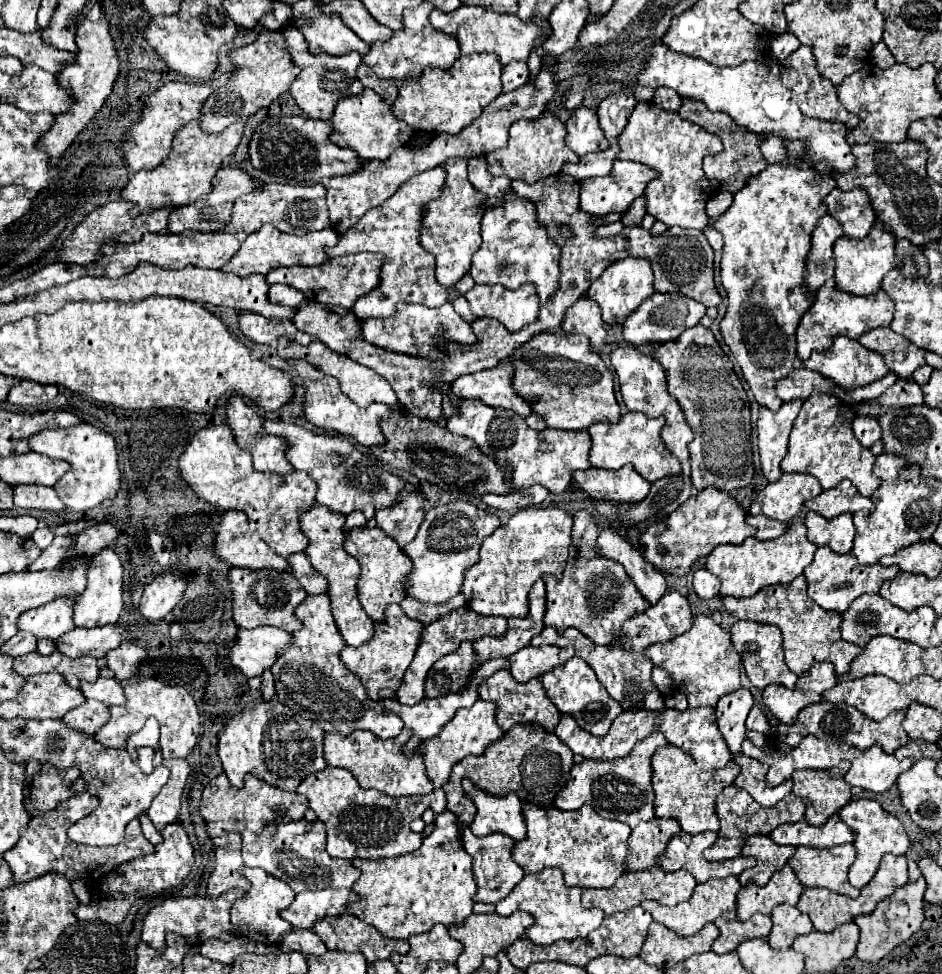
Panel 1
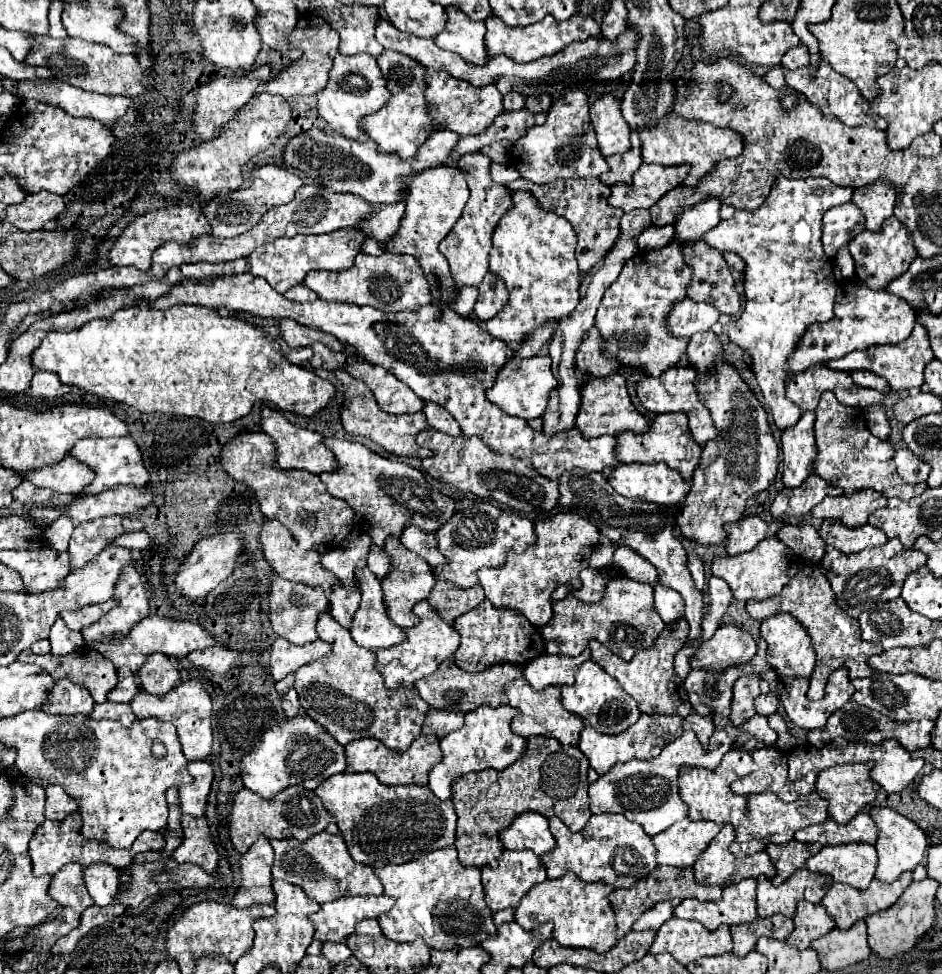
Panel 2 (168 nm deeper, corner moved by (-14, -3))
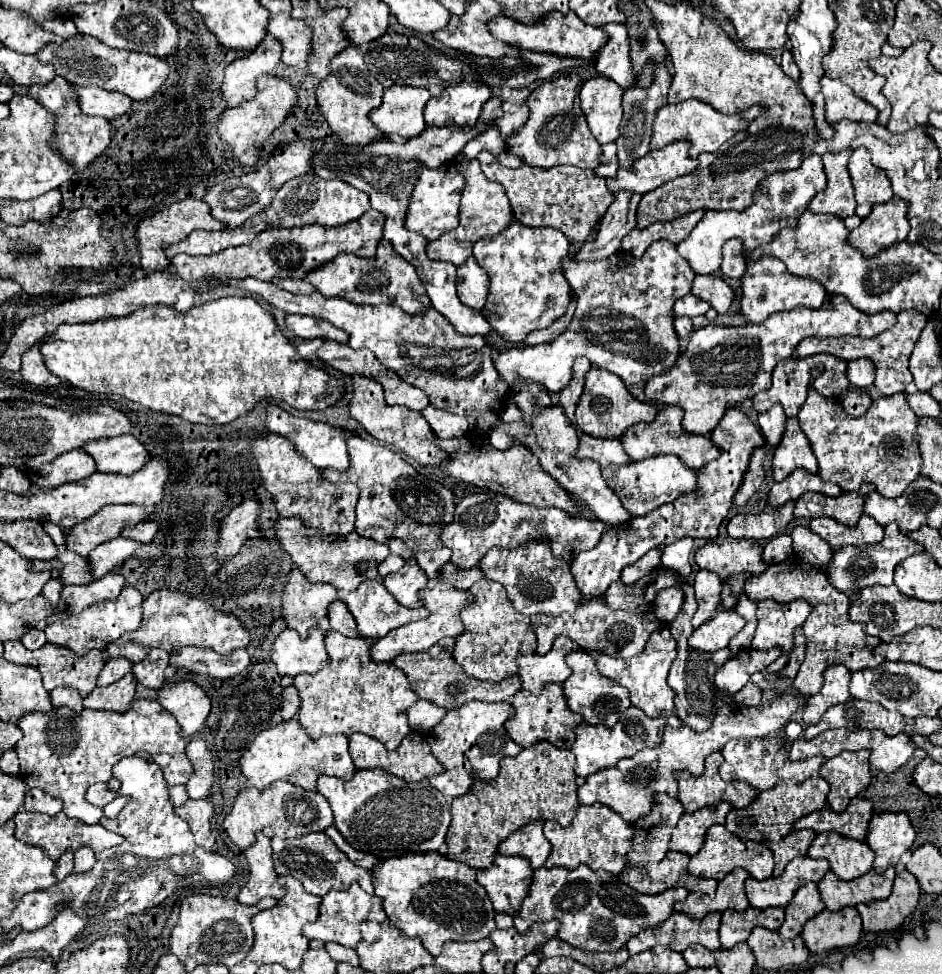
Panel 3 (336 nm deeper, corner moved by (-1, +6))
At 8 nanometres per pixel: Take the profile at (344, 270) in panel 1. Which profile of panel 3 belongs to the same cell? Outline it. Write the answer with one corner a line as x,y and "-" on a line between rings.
389,240
379,242
373,258
357,258
351,254
339,254
337,258
311,270
305,276
305,280
311,282
321,294
349,298
349,302
357,302
357,304
397,304
401,310
409,314
423,312
431,304
425,292
425,286
419,280
413,264
401,258

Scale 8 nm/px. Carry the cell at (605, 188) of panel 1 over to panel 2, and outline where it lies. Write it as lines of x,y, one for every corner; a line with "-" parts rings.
642,163
634,175
630,185
616,183
612,185
610,205
620,207
624,211
632,211
638,207
650,209
664,193
684,183
690,167
686,165
646,165

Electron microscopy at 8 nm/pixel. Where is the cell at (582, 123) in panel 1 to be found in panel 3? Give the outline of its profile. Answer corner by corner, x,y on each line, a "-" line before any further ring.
589,78
581,88
581,110
587,118
589,130
599,144
615,142
619,136
619,122
623,118
621,96
623,88
609,78

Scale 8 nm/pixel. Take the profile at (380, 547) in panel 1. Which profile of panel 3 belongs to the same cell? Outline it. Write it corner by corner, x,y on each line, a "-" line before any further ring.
389,540
387,542
391,550
397,550
401,548
401,558
405,560
405,566
395,572
395,574
387,574
383,584
385,588
393,594
393,598
405,606
405,608
417,608
421,606
419,604
419,598
417,598
417,592
421,588
425,588
427,584
427,578
425,578
425,572
417,566
417,560
413,558
413,550
401,540

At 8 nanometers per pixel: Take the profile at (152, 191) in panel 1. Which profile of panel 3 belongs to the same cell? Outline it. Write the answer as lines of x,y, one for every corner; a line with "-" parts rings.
263,74
257,78
257,94
253,100
241,102
239,106
229,108
219,116
217,134
223,144
229,144
233,158
239,160
247,150
259,150
263,142
269,140
273,130
285,120
287,112
293,108
295,100
297,100
297,94
289,82

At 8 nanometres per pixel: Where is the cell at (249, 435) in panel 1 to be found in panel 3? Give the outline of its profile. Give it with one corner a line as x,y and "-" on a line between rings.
267,406
267,420
265,426
269,432
279,434
283,438
287,438
289,442
293,442
293,446
297,448
297,452
309,460
313,466
317,468
335,468
335,470
345,470
349,466
349,454
347,454
347,446
345,446
345,438
351,436
353,432
323,424
323,422
313,422
309,418
299,418
293,416
285,410
281,410
279,406

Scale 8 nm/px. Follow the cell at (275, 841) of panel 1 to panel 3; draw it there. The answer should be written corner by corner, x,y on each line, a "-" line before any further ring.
313,832
299,838
283,840
275,836
271,840
273,848
273,868
277,876
293,876
297,878
309,894
325,896
329,890
347,890
353,882
357,882
369,894
374,894
374,886
368,870
355,866
325,832

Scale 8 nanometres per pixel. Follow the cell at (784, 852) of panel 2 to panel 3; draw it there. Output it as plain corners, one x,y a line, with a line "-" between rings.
793,830
793,834
783,836
781,840
765,840
763,844
773,852
775,856
775,870
773,876
781,876
785,866
797,858
797,856
805,856
809,844
813,842
815,834
813,830

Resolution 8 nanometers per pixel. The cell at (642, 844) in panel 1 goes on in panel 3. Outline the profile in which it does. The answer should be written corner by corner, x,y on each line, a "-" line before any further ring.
719,804
713,808
701,808
695,814
683,814
671,830
669,850
683,852
689,856
695,854
701,848
705,830
713,824
725,824
725,816
729,810
729,804

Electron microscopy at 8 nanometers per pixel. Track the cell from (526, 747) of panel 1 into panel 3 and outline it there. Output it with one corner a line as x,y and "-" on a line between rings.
537,742
529,748
523,748
513,758
501,760
499,776
485,782
477,780
473,782
471,790
465,796
453,798
451,804
451,826
447,832
447,856
453,860
459,860
471,868
485,868
493,864
493,858
497,854
497,846
501,840
505,840
509,834
513,834
517,828
525,826
533,820
557,820
561,826
569,826
575,814
577,802
577,784
575,784
575,756
571,750
557,748
549,742

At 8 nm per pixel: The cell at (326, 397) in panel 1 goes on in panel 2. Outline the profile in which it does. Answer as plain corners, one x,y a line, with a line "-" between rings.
336,371
338,381
344,385
344,395
346,395
346,407
340,413
342,425
348,433
352,435
360,435
360,437
368,437
374,443
382,445
388,453
397,456
414,457
424,459
430,457
431,451
421,448
416,443
416,435
428,427
424,413
404,413
404,415
390,415
386,411
382,411
372,395
372,391
366,387
366,383
362,383
360,379
354,379
352,375
344,373
344,371

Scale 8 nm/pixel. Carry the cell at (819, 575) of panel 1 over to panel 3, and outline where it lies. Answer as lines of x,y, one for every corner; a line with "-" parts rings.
889,524
885,526
885,536
883,536
883,542
879,544
869,544
869,546
845,546
841,550
833,550
831,554
831,562
829,566
825,568
825,574
829,578
829,584
833,584
839,592
847,594
849,598
853,598
853,592
855,590
861,590
861,588
867,588
867,586
889,586
893,584
893,574
895,574
895,566
917,554
917,552
923,552
923,546
913,542
909,536
901,534
897,530
897,524

